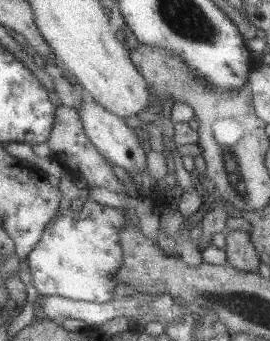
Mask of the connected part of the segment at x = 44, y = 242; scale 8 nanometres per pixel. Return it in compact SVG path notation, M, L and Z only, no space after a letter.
M92 199L85 200L79 211L66 209L66 211L62 214L59 214L59 211L56 211L53 217L49 219L48 224L43 227L39 241L33 245L30 253L28 254L26 261L29 266L30 277L32 278L32 283L30 285L33 286L35 290L37 290L39 295L59 295L60 297L65 297L66 299L71 299L72 301L106 303L107 301L116 298L116 296L119 295L121 291L117 289L116 281L114 281L114 272L120 267L120 262L122 261L123 249L121 249L121 245L119 245L119 230L123 228L123 224L125 224L125 218L126 214L123 209L102 205L93 201Z

